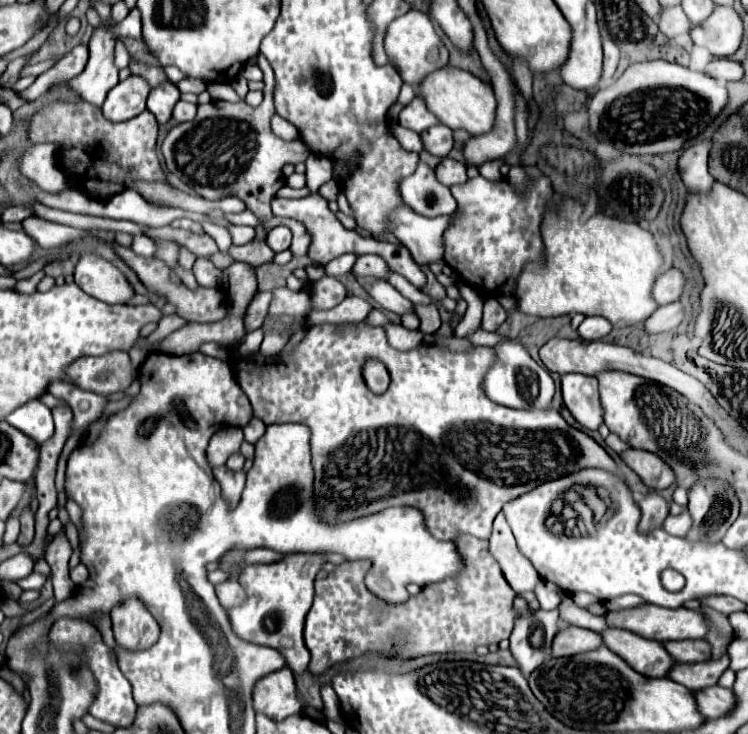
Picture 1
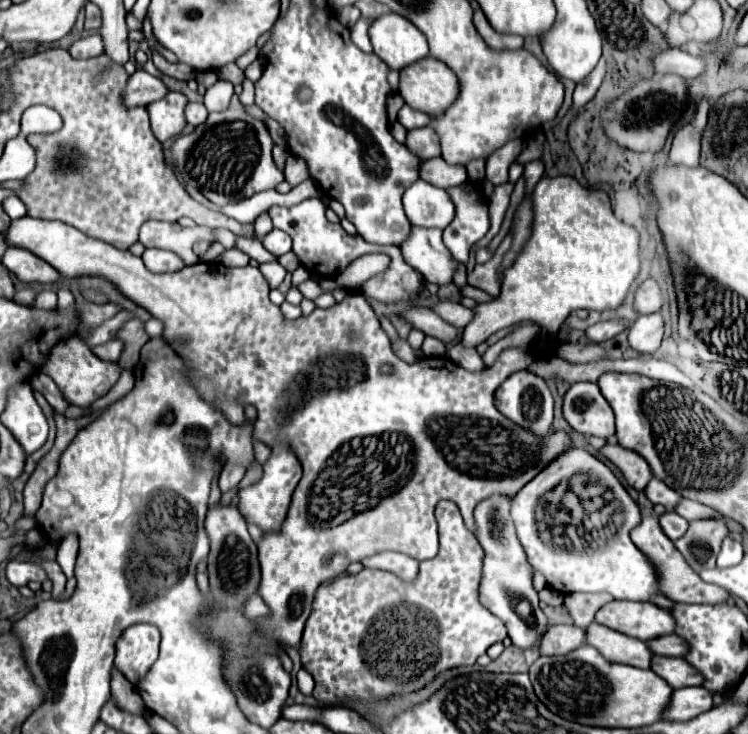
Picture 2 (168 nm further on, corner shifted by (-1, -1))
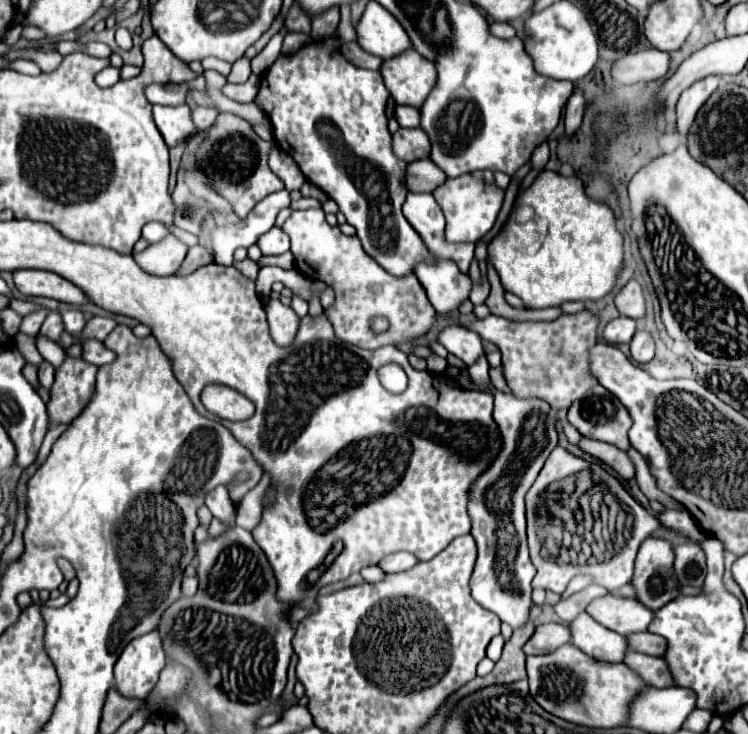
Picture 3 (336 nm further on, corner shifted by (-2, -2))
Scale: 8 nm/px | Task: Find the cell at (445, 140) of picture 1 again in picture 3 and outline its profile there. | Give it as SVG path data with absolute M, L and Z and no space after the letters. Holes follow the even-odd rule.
M421 127L399 129L393 135L393 151L395 155L399 155L399 159L407 163L417 159L427 159L431 155L431 141Z

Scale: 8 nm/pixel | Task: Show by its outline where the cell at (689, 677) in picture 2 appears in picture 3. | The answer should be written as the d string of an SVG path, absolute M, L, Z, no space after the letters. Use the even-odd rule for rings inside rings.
M629 651L625 663L639 671L639 675L643 675L643 679L647 679L647 683L651 683L651 687L675 687L675 681L671 677L671 671L667 667L667 661L663 657L653 657L653 655L645 655L639 651Z

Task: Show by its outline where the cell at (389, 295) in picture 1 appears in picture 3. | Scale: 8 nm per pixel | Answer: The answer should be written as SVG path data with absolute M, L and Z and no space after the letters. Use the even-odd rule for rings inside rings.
M447 325L443 331L439 331L437 341L455 357L459 357L467 367L475 363L475 359L483 353L481 339L473 331L465 329L463 325Z

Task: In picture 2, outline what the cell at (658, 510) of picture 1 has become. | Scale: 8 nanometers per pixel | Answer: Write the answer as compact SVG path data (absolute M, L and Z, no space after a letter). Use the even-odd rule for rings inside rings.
M654 516L642 518L642 524L632 530L632 542L646 554L646 558L650 558L650 562L654 562L654 568L658 570L658 590L662 590L662 594L668 596L672 602L686 602L686 604L718 602L720 604L720 602L728 600L726 590L722 590L716 584L704 582L694 570L690 570L690 566L686 564L682 554L676 550L672 540L662 532L658 518L654 518Z

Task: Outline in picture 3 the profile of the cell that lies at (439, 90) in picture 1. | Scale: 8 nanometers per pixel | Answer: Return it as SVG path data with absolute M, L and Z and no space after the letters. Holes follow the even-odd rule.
M415 49L407 51L407 55L399 55L399 59L383 61L381 75L385 87L389 87L391 97L399 105L411 105L417 109L435 89L437 81L435 65Z

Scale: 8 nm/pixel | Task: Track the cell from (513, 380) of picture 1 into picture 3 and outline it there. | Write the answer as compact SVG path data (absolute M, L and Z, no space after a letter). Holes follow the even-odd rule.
M470 376L467 381L477 391L489 389L495 397L493 419L499 423L503 435L503 455L495 459L495 467L481 475L471 485L469 515L473 521L471 535L475 537L479 557L471 577L471 595L485 609L493 611L503 623L519 629L527 623L531 601L531 581L535 577L535 565L529 559L525 537L525 493L539 475L545 459L557 445L557 431L551 407L543 399L519 399L513 393L499 391L491 381L475 383Z

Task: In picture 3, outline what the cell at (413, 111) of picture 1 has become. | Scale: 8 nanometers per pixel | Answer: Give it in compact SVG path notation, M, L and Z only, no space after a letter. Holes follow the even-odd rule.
M399 105L395 109L395 117L397 117L401 127L419 127L419 123L421 123L419 109L409 107L409 105Z

